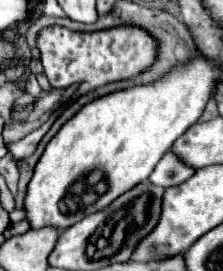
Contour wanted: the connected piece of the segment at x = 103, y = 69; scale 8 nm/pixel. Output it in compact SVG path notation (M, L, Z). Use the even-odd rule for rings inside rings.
M120 26L102 32L72 32L68 28L50 28L54 36L42 36L38 40L38 50L42 56L44 72L52 88L68 88L86 82L86 90L94 90L108 82L134 78L144 68L148 68L156 58L156 40L134 26Z

